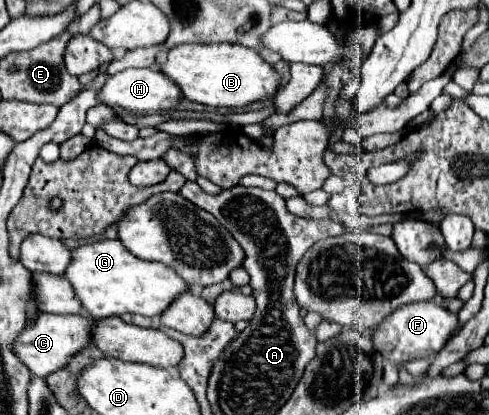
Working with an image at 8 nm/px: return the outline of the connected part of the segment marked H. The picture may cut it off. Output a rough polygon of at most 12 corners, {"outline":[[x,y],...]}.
{"outline":[[153,68],[109,76],[105,106],[133,114],[171,110],[179,88]]}

